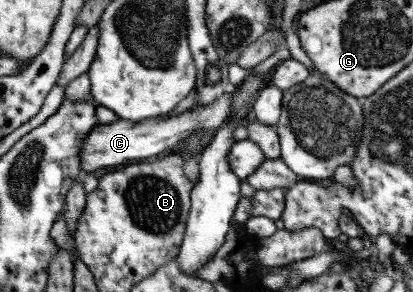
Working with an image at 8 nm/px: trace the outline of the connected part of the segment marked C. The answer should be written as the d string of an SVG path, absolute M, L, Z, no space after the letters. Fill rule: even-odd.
M231 87L226 90L221 94L221 98L209 106L193 106L173 117L157 117L156 120L151 118L137 122L130 119L118 119L113 123L95 125L92 128L92 133L89 133L88 138L82 142L81 168L89 173L108 166L129 165L141 160L156 159L170 153L179 143L195 132L209 130L215 132L223 125L225 119L231 118L231 97L233 97L235 89L237 88Z

